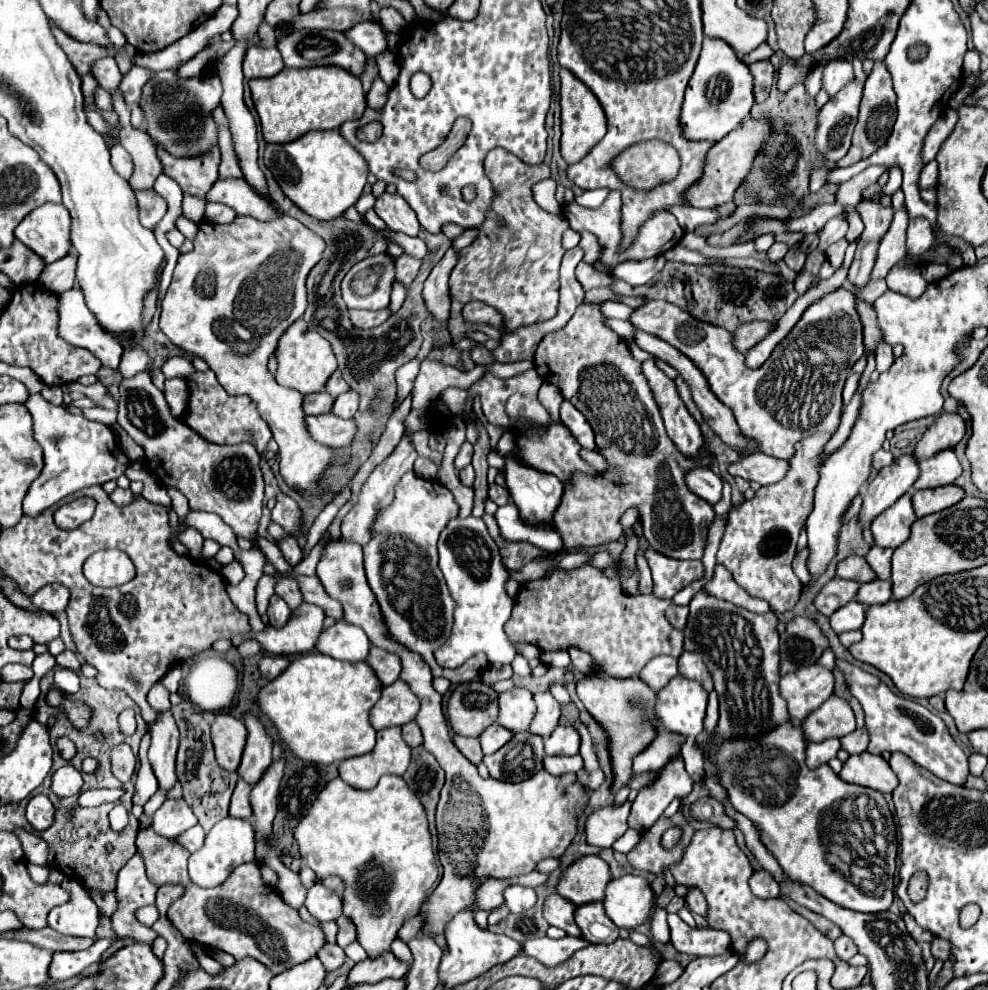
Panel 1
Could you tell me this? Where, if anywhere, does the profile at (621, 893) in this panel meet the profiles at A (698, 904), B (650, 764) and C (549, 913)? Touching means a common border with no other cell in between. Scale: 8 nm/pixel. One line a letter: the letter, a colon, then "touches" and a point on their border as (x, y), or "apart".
A: apart
B: apart
C: apart

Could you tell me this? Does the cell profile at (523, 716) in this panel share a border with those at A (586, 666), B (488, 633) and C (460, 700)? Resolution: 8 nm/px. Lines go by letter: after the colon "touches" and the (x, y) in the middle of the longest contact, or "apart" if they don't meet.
A: apart
B: apart
C: touches (497, 707)

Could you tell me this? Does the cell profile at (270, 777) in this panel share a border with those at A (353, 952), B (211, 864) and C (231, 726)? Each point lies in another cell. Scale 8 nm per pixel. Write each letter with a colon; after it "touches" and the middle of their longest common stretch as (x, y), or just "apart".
A: apart
B: touches (253, 830)
C: apart

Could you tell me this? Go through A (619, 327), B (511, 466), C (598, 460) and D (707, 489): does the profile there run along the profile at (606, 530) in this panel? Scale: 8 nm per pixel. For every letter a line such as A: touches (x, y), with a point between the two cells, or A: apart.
A: touches (614, 331)
B: touches (558, 505)
C: touches (604, 460)
D: touches (691, 490)

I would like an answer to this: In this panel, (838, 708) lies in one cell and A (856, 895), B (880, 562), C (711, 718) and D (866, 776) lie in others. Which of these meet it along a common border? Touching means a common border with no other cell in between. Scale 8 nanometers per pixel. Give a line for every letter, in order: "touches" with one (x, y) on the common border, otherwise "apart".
A: touches (802, 732)
B: apart
C: apart
D: apart

